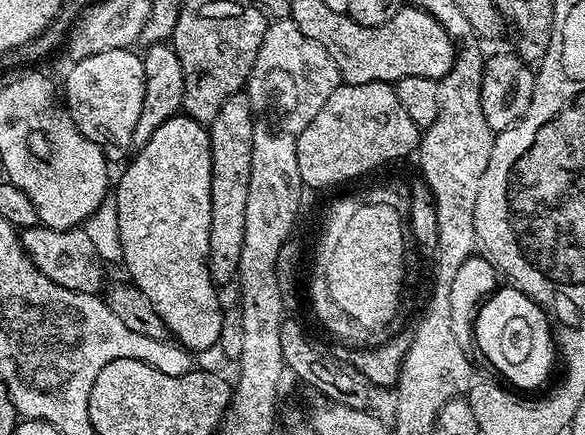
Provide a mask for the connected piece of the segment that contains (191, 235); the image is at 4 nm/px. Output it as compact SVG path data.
M180 114L169 118L169 122L162 124L157 134L153 134L153 138L149 138L149 142L142 145L138 149L139 152L135 156L135 161L128 166L123 172L123 177L119 180L119 197L117 203L119 206L119 237L121 238L121 246L123 247L122 267L127 267L127 272L131 275L130 283L134 285L139 293L141 293L151 308L159 316L159 320L163 323L164 329L168 333L171 332L176 341L183 348L192 354L203 352L206 348L214 349L219 343L219 335L225 327L225 319L223 320L223 312L219 309L219 296L217 285L211 278L211 271L207 265L207 255L209 254L209 222L211 221L211 137L208 129L191 120L186 114Z

